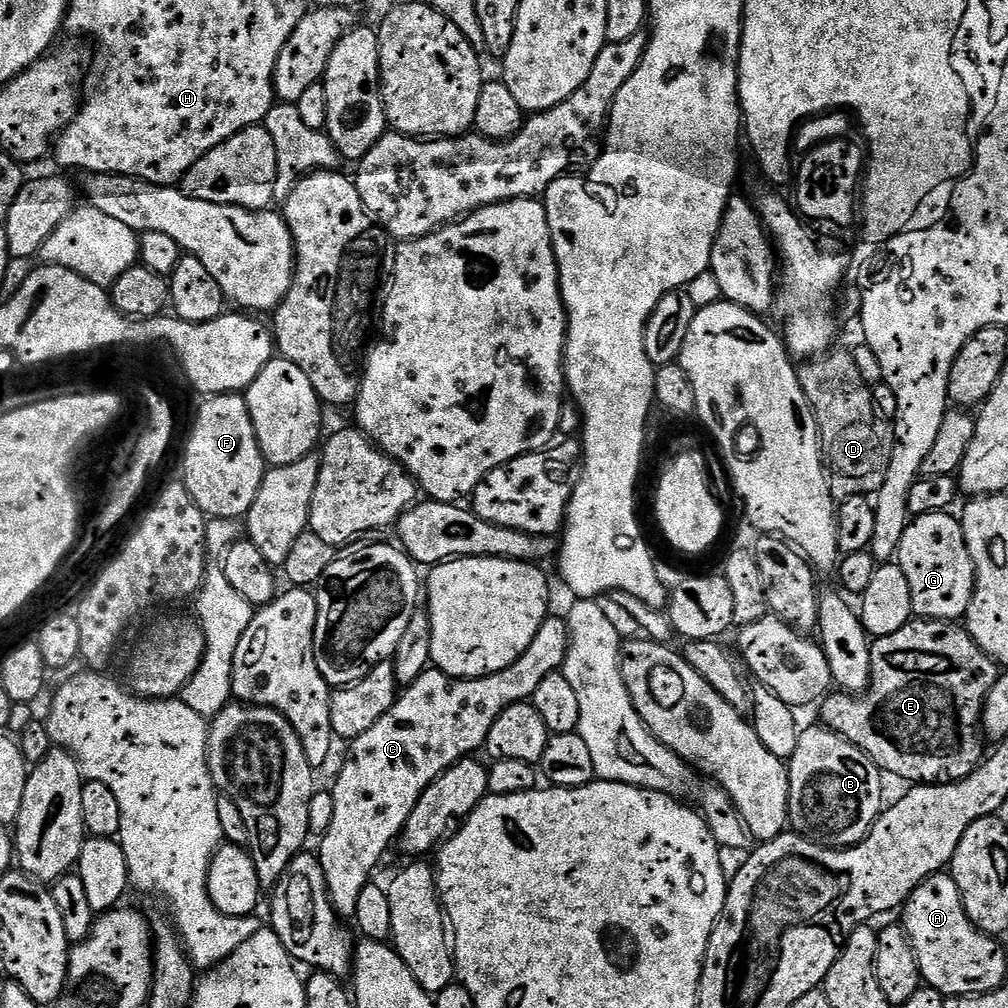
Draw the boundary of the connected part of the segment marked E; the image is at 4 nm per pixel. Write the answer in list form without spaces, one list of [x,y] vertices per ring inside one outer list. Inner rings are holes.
[[[913,618],[909,620],[906,626],[902,626],[902,630],[872,640],[870,666],[872,667],[872,683],[869,684],[867,692],[849,694],[836,690],[824,697],[818,708],[818,716],[823,727],[831,728],[839,736],[845,736],[851,744],[861,748],[878,765],[881,773],[889,774],[888,772],[893,772],[894,775],[901,776],[904,780],[912,780],[908,782],[913,785],[950,784],[953,780],[961,780],[969,776],[986,756],[986,751],[984,752],[985,741],[982,739],[982,717],[986,698],[998,679],[998,665],[995,660],[991,660],[980,649],[978,642],[974,642],[974,638],[968,632],[967,627],[950,620]]]

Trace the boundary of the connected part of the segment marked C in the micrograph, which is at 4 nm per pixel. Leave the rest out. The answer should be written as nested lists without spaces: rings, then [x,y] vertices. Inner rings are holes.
[[[548,615],[542,622],[542,626],[538,626],[538,634],[534,634],[534,642],[530,642],[530,646],[517,660],[510,666],[506,666],[506,670],[498,670],[489,676],[479,676],[477,680],[457,680],[440,671],[439,668],[432,666],[428,671],[417,678],[413,684],[407,685],[397,695],[394,706],[390,706],[390,710],[386,714],[382,714],[382,718],[378,718],[378,722],[374,722],[374,726],[370,726],[370,730],[366,730],[366,734],[362,734],[359,738],[351,741],[348,752],[348,761],[340,768],[340,773],[336,776],[336,785],[330,788],[332,797],[334,798],[334,819],[330,822],[330,830],[326,830],[324,836],[319,837],[318,855],[320,857],[320,865],[322,866],[322,874],[326,878],[326,886],[328,887],[328,897],[334,906],[337,916],[341,918],[355,917],[358,910],[358,897],[362,895],[362,890],[373,879],[372,871],[380,864],[380,859],[388,852],[388,847],[393,847],[394,841],[404,831],[410,818],[410,810],[414,810],[414,806],[418,802],[425,790],[430,786],[430,782],[434,782],[434,778],[438,778],[450,766],[454,766],[459,760],[471,757],[476,751],[483,749],[488,743],[488,735],[490,734],[490,726],[494,726],[494,722],[498,718],[498,714],[502,714],[502,710],[506,710],[515,704],[523,704],[531,701],[534,690],[538,690],[538,685],[542,683],[542,678],[546,678],[546,674],[554,674],[561,671],[564,667],[564,659],[568,653],[568,621],[563,615]]]

